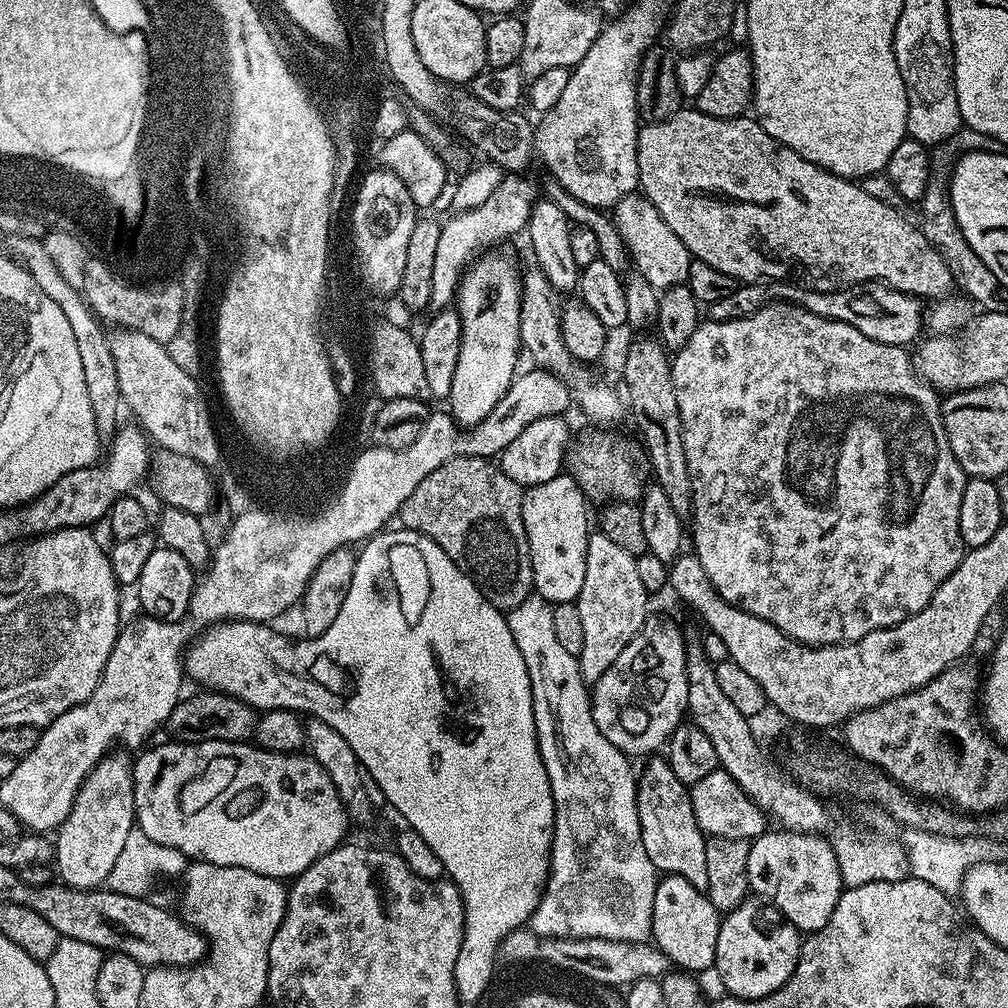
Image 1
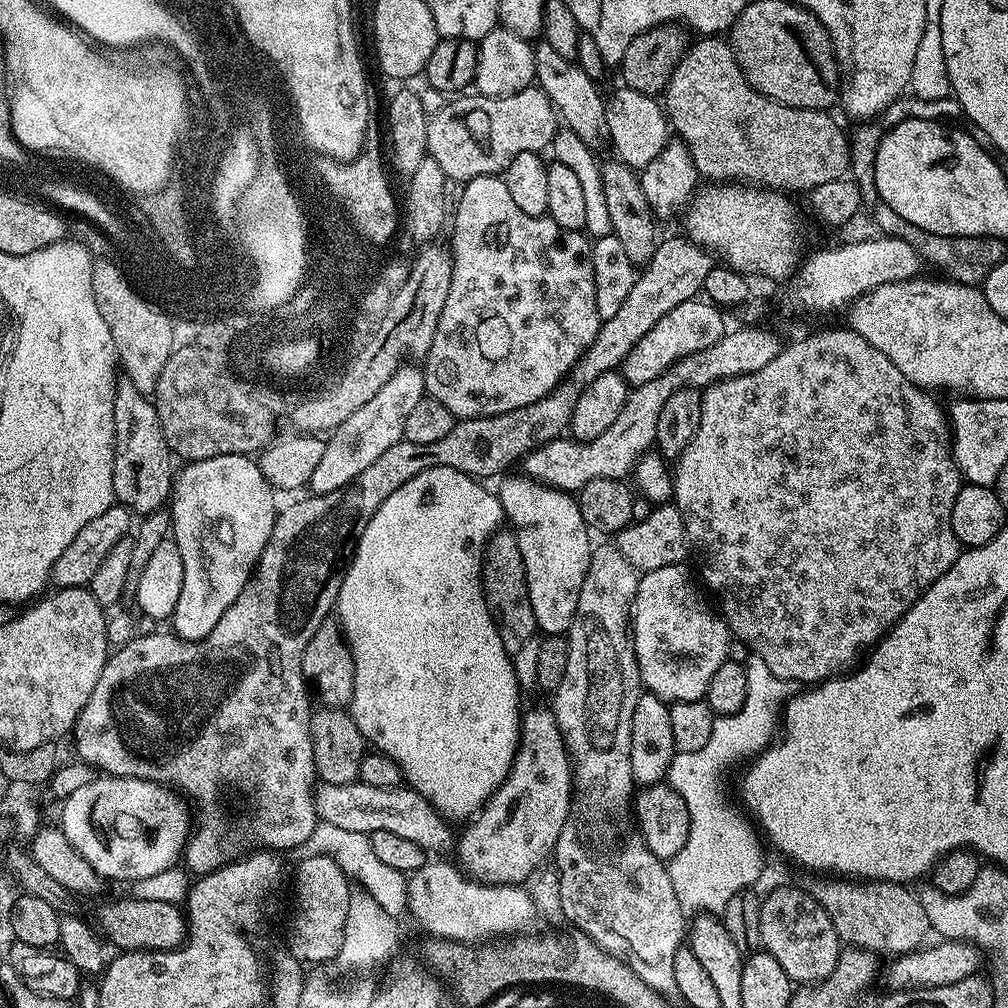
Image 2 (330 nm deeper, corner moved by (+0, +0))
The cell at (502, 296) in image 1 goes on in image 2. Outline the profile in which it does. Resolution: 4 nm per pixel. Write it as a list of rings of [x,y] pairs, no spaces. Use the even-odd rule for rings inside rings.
[[[438,466],[422,470],[420,476],[410,478],[410,482],[398,486],[398,490],[394,490],[394,494],[390,494],[390,498],[386,498],[386,502],[378,506],[374,518],[370,518],[370,526],[366,526],[362,538],[356,543],[356,554],[348,566],[348,571],[344,573],[340,597],[336,600],[338,620],[352,650],[354,662],[354,690],[350,705],[353,722],[375,751],[385,752],[398,764],[407,787],[422,794],[422,798],[430,801],[441,816],[452,822],[464,819],[467,821],[475,817],[506,779],[520,741],[522,719],[522,689],[516,681],[516,666],[513,657],[502,646],[496,621],[488,610],[488,603],[484,601],[484,584],[480,581],[484,548],[488,545],[488,539],[505,523],[506,517],[500,505],[499,495],[495,491],[487,492],[480,484],[483,483],[479,479],[462,476],[453,468]]]

